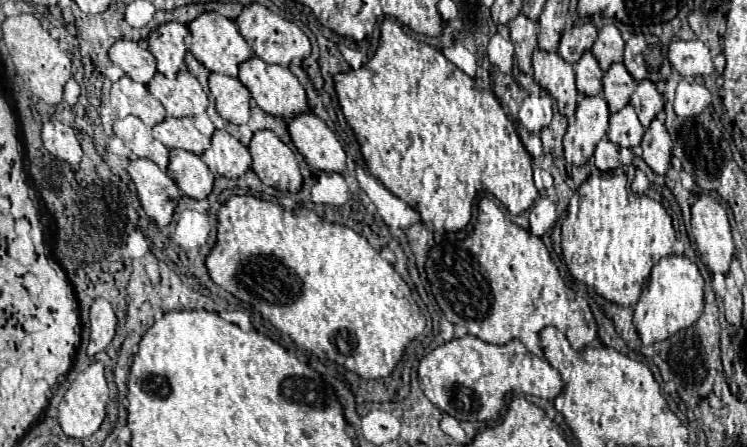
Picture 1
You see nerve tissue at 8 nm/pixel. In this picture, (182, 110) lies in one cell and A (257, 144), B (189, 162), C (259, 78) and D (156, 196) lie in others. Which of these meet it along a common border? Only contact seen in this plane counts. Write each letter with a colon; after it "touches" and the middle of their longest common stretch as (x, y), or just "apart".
A: apart
B: apart
C: apart
D: apart

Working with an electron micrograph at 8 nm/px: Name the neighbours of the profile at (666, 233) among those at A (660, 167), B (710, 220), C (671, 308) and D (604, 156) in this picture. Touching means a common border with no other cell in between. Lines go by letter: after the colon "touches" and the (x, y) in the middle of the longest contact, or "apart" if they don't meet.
A: apart
B: apart
C: touches (648, 277)
D: touches (609, 172)

